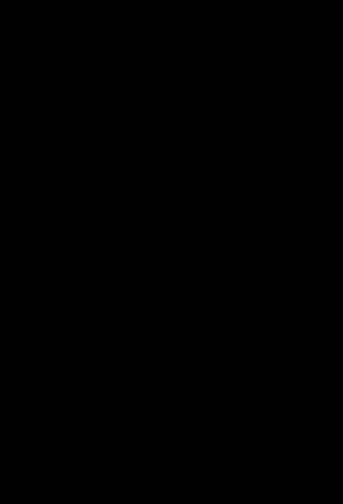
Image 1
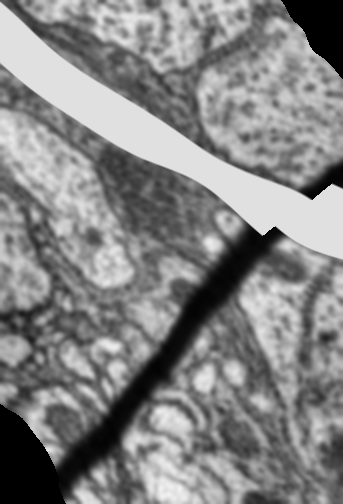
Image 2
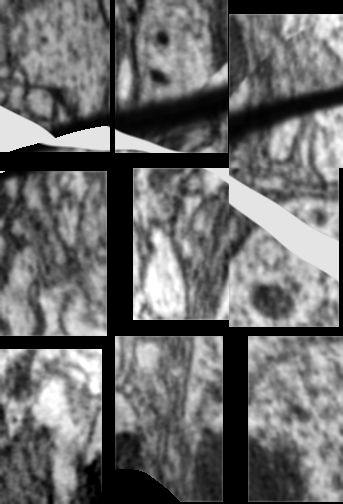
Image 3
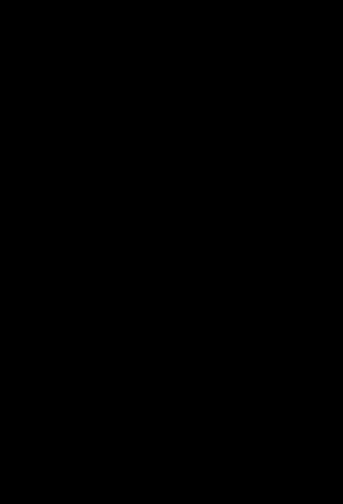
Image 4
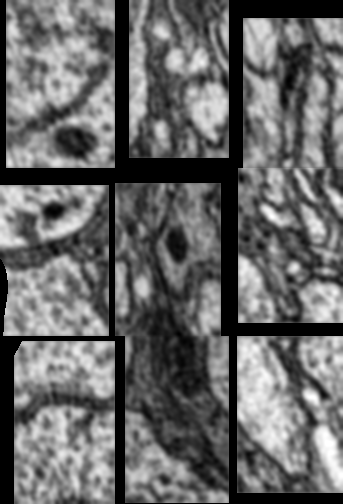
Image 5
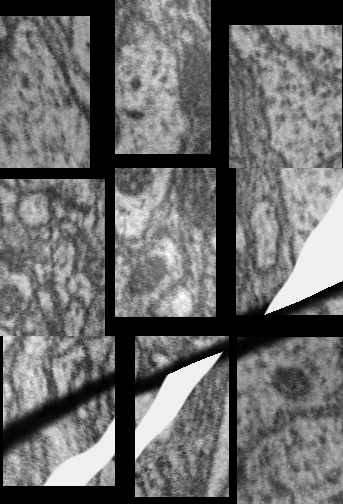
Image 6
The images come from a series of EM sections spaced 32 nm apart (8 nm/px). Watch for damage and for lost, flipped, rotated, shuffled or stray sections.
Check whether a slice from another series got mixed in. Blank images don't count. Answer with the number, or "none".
none

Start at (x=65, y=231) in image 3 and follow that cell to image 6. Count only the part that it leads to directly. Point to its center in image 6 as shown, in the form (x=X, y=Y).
(x=75, y=318)

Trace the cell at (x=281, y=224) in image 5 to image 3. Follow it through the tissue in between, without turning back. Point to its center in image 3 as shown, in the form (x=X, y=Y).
(x=75, y=183)

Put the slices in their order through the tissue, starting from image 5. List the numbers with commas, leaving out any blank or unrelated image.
5, 2, 6, 3

